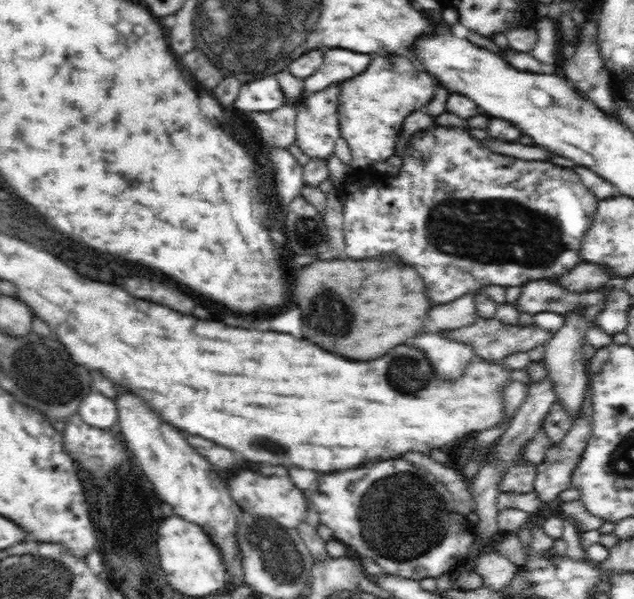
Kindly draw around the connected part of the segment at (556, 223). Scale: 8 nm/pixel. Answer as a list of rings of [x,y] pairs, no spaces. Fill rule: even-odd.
[[[436,127],[432,131],[430,128],[428,131],[418,131],[410,149],[404,151],[401,156],[404,156],[404,165],[402,165],[398,177],[376,173],[371,167],[364,169],[349,167],[346,172],[346,179],[334,187],[343,205],[343,239],[347,257],[368,258],[378,257],[382,253],[392,253],[394,257],[398,257],[400,261],[406,261],[406,265],[410,265],[418,273],[422,273],[422,279],[426,281],[426,289],[430,293],[430,301],[436,305],[438,303],[450,303],[487,285],[522,287],[525,283],[536,281],[536,279],[558,278],[582,262],[580,258],[581,241],[586,230],[594,221],[599,200],[582,183],[580,176],[573,168],[558,166],[551,161],[536,161],[535,159],[534,161],[524,161],[524,159],[496,155],[496,153],[490,153],[490,149],[486,149],[481,141],[472,139],[466,131],[460,131],[460,128],[448,129],[448,127]],[[432,253],[434,255],[446,255],[448,259],[454,259],[454,261],[424,261],[424,259],[434,259]],[[460,269],[466,269],[466,275],[470,273],[474,277],[450,275],[452,271],[460,271]]]

